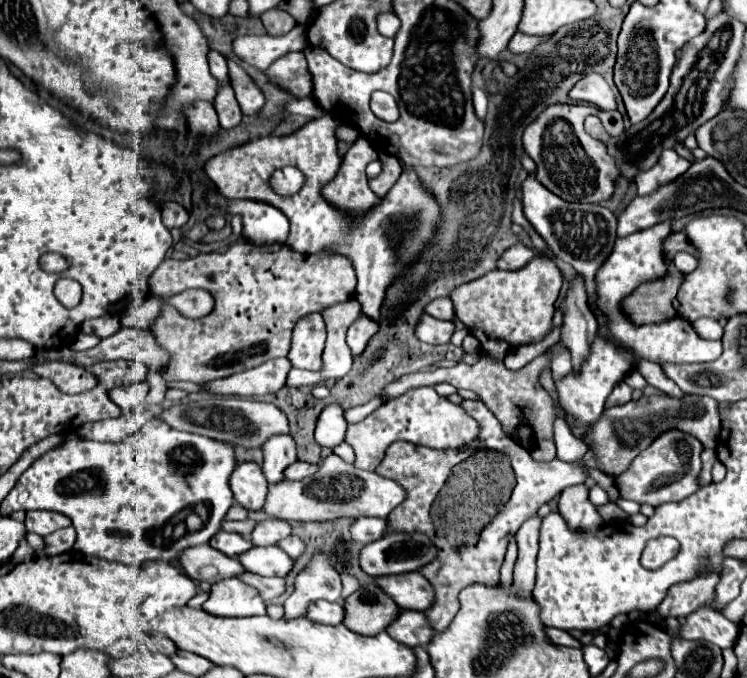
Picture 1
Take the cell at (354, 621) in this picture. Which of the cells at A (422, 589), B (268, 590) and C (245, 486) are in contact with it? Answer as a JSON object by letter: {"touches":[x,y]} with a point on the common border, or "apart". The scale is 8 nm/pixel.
{"A":{"touches":[385,593]},"B":"apart","C":"apart"}

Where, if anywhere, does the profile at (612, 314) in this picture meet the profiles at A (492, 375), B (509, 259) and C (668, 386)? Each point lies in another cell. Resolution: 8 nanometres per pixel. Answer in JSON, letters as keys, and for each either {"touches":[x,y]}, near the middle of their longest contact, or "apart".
{"A":{"touches":[569,414]},"B":"apart","C":{"touches":[648,361]}}

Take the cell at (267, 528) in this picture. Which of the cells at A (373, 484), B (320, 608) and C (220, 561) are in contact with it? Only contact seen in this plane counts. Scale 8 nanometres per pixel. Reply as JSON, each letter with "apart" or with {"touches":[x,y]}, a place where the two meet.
{"A":{"touches":[278,518]},"B":"apart","C":"apart"}

